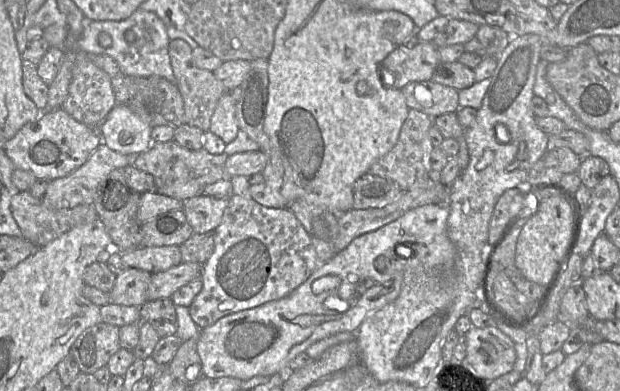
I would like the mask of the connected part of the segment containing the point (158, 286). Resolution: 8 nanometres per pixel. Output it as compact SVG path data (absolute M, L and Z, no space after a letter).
M181 262L166 271L152 274L147 299L171 298L179 288L201 279L202 266L198 263Z

